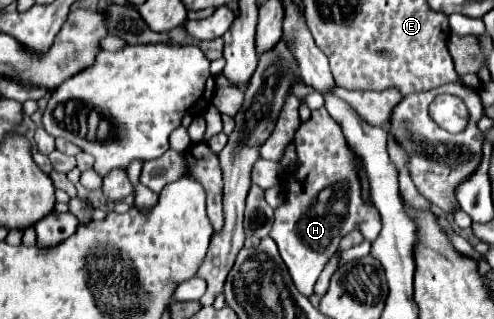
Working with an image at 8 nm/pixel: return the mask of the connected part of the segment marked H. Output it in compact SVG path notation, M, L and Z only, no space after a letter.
M326 108L312 112L312 118L306 124L302 124L302 130L296 132L294 144L296 144L296 154L298 154L298 166L296 166L296 170L292 170L286 176L286 184L284 184L286 186L286 198L274 210L276 222L274 222L274 228L270 232L270 238L278 244L280 256L284 260L298 292L304 296L312 296L314 282L318 280L326 262L334 256L338 242L346 234L350 234L352 230L360 230L364 240L372 242L376 238L376 234L380 232L380 216L378 216L376 208L366 206L362 202L358 174L356 174L354 164L352 164L352 152L346 146L346 140L344 140L344 134L342 134L338 122L328 114Z

